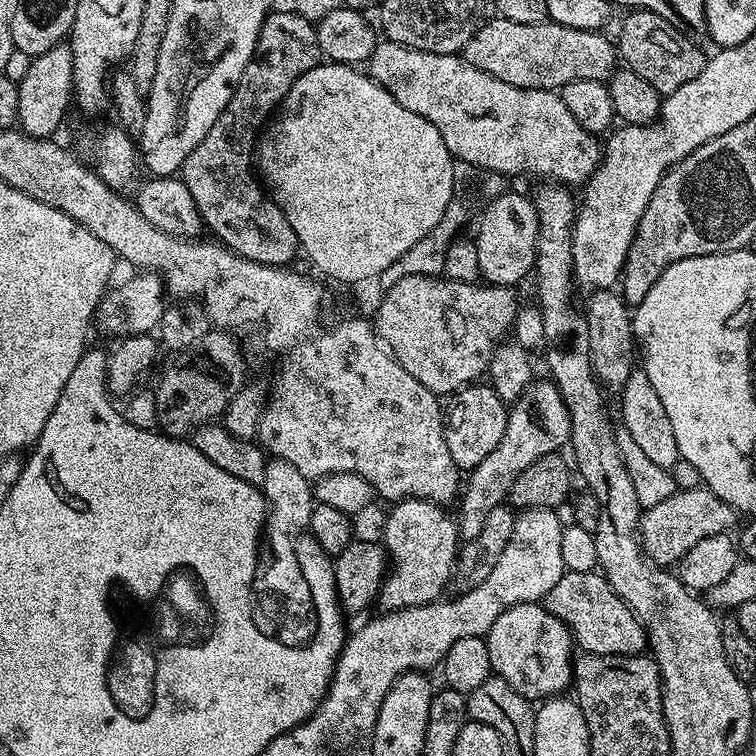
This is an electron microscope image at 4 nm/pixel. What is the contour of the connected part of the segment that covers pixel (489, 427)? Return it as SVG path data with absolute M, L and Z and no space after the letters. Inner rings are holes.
M473 382L467 388L461 388L451 397L452 405L447 405L444 417L444 437L446 447L450 450L450 458L462 470L471 470L483 462L485 458L502 442L502 434L506 434L509 405L487 382Z

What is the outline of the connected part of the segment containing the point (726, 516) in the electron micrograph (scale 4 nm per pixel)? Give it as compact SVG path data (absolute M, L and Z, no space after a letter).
M706 487L682 488L674 491L656 506L643 509L640 513L638 535L644 555L654 564L661 566L679 565L683 556L704 538L731 533L732 523L738 519L732 508L718 494Z

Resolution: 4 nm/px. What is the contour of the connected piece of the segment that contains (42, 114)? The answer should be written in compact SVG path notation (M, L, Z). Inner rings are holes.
M67 43L55 44L40 56L32 57L30 70L26 70L26 78L18 81L18 118L19 131L39 140L51 140L56 131L64 124L64 115L68 112L73 99L72 91L72 50Z

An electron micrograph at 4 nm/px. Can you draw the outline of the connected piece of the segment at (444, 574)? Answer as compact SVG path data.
M398 500L391 505L388 517L384 520L384 551L388 553L389 565L380 586L378 604L384 612L396 612L400 608L434 604L445 595L444 586L451 579L458 559L458 533L455 519L447 516L445 509L439 504L431 504L429 500Z

